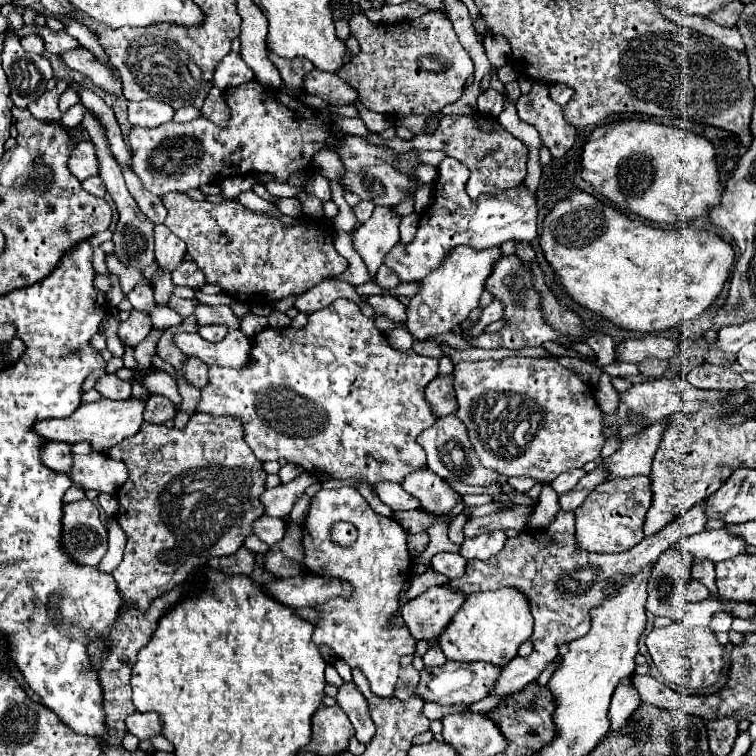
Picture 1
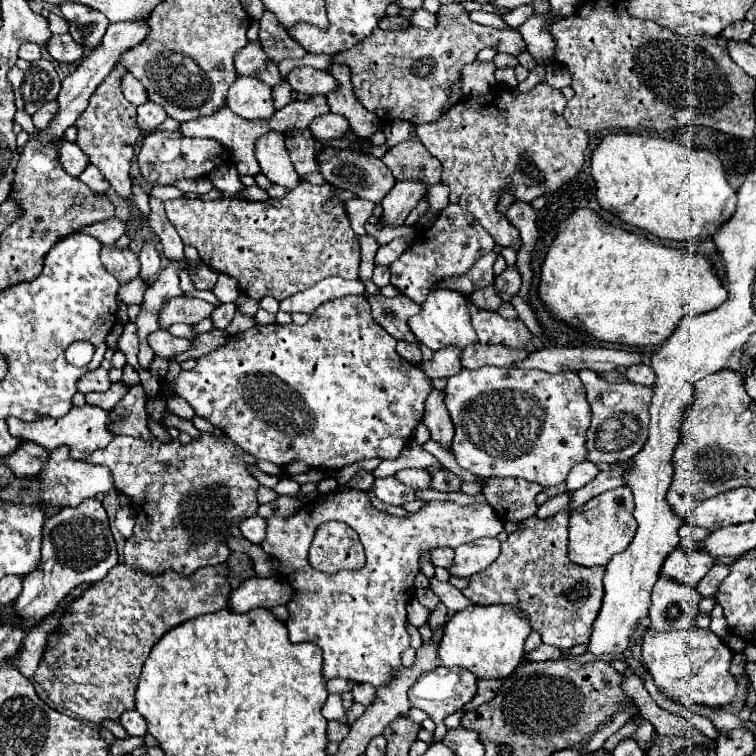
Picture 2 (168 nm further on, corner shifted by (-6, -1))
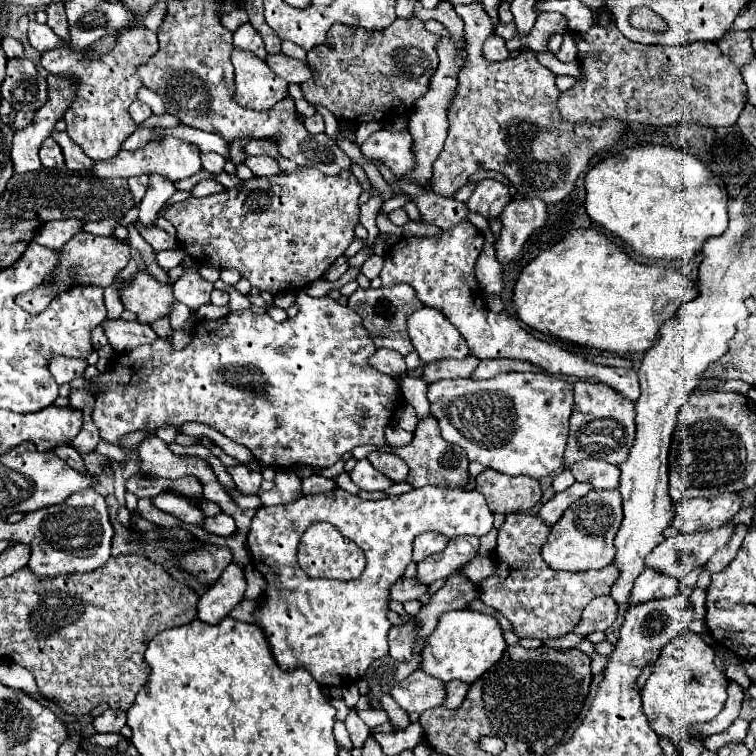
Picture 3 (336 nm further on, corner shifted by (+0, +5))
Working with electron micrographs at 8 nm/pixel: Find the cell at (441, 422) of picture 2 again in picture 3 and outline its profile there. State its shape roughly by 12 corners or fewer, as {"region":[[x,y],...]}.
{"region":[[431,414],[413,442],[393,448],[407,482],[465,488],[469,460],[442,438]]}

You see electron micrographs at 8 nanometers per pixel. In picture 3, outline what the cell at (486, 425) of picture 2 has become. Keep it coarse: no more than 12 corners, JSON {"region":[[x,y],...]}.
{"region":[[545,372],[429,386],[469,462],[565,468],[573,384]]}

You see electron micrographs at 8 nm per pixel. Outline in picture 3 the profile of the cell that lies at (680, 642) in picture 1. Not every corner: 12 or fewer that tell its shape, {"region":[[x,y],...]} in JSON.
{"region":[[695,632],[659,652],[641,690],[675,748],[727,700],[715,652]]}

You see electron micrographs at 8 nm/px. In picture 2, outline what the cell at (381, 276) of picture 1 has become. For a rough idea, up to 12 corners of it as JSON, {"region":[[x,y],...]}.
{"region":[[387,266],[373,270],[373,280],[379,288],[389,284],[391,278]]}

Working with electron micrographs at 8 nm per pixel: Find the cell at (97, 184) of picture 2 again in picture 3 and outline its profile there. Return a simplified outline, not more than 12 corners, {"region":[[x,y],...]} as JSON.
{"region":[[51,134],[63,148],[69,170],[91,172],[93,160],[67,136]]}

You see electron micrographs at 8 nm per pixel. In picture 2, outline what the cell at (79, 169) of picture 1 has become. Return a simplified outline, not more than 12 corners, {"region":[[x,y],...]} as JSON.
{"region":[[59,140],[59,164],[79,176],[89,158],[77,144]]}

